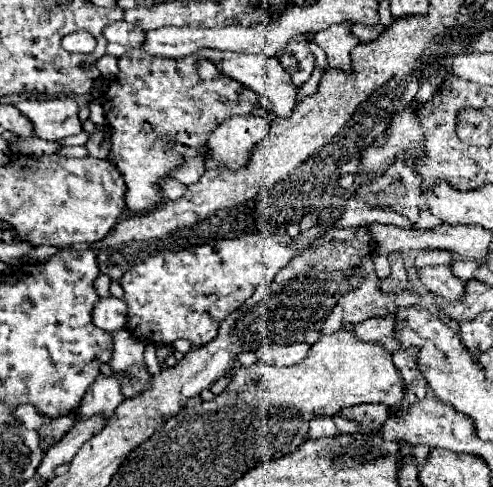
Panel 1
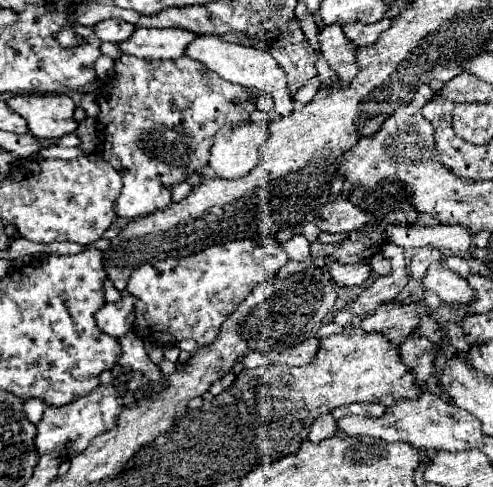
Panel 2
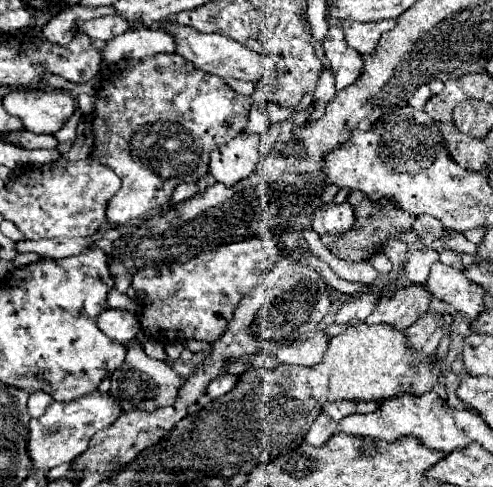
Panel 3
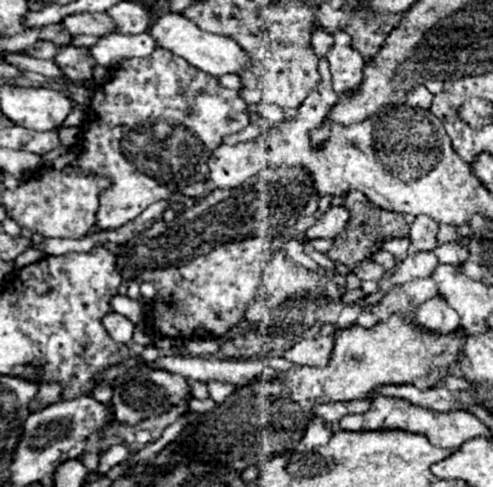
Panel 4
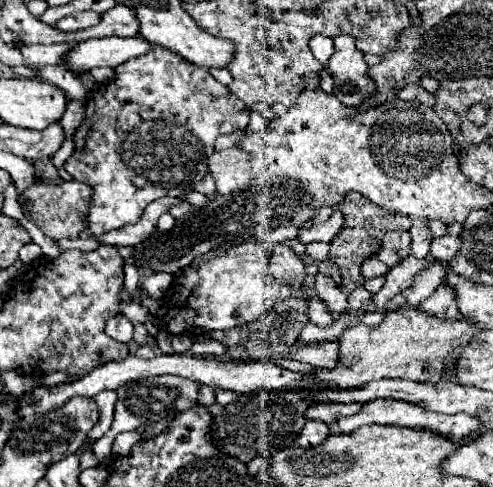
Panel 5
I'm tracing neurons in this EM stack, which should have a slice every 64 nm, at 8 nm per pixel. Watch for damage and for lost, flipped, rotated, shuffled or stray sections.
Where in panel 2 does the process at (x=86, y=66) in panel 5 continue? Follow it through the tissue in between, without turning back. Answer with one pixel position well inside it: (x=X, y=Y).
(x=159, y=43)

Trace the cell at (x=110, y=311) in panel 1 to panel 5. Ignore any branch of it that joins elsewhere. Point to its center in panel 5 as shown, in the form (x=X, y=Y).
(x=120, y=328)

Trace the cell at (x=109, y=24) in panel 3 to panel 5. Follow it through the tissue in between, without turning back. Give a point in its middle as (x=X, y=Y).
(x=81, y=21)

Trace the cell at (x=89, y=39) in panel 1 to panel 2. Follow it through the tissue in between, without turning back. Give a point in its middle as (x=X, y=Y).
(x=267, y=18)

